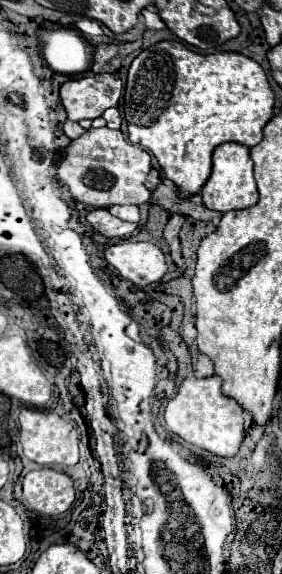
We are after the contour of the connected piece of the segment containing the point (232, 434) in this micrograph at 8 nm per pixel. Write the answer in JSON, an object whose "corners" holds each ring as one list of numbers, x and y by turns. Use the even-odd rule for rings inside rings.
{"corners":[[217,374,209,378,185,378,179,384,177,394,165,406,165,424,167,430,181,440,217,456,235,456,245,436,243,408,237,404,237,400,221,392,221,378]]}

